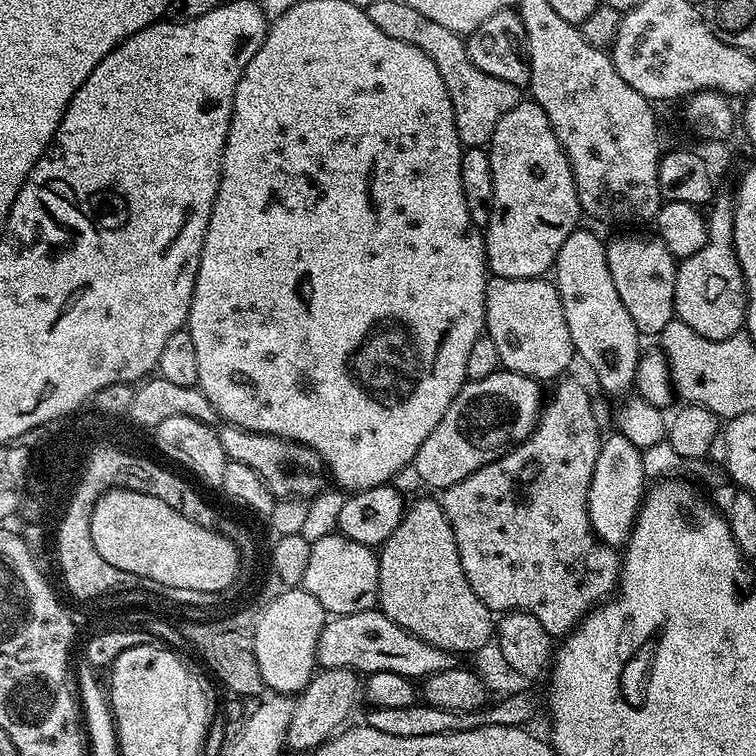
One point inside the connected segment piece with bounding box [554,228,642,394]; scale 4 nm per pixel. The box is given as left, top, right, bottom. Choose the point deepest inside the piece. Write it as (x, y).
(603, 333)

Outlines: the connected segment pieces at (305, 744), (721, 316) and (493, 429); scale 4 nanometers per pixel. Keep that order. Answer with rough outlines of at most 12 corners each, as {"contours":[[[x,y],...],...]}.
{"contours":[[[326,668],[294,700],[289,749],[311,753],[345,727],[357,673]],[[733,213],[676,269],[675,315],[704,339],[746,324]],[[468,380],[414,461],[443,490],[531,436],[541,385]]]}

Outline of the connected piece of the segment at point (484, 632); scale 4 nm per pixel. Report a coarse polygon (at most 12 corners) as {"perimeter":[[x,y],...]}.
{"perimeter":[[435,499],[407,505],[378,552],[378,608],[449,654],[494,616]]}

